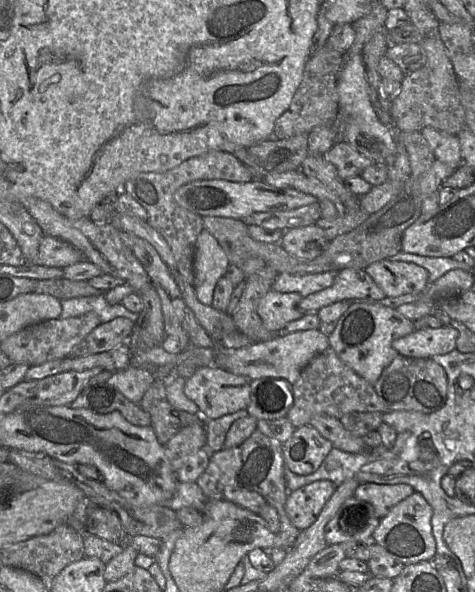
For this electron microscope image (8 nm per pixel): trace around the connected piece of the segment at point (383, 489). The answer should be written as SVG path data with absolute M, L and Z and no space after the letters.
M360 483L353 497L366 501L373 506L375 515L381 519L400 501L410 496L415 490L409 484Z

